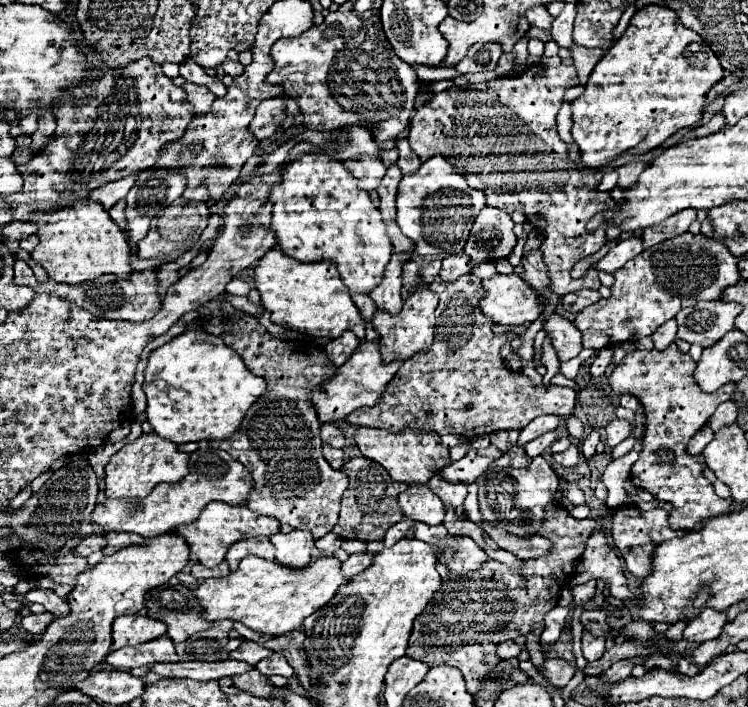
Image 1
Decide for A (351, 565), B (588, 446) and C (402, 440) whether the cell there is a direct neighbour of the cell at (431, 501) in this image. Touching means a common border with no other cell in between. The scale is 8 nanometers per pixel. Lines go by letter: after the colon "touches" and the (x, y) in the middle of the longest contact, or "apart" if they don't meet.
A: apart
B: apart
C: touches (417, 482)

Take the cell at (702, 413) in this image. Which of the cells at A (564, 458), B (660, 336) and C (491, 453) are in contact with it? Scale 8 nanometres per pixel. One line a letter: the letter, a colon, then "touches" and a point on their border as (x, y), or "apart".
A: apart
B: touches (665, 347)
C: apart

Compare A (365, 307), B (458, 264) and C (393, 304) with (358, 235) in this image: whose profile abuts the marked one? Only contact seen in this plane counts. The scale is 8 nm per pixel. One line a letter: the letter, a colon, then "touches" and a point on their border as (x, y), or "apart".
A: touches (360, 292)
B: apart
C: touches (383, 272)

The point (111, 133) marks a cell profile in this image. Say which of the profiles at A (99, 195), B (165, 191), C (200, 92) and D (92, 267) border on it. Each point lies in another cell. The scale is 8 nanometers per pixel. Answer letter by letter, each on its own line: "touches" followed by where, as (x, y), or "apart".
A: touches (112, 181)
B: touches (144, 170)
C: touches (188, 102)
D: touches (48, 210)

